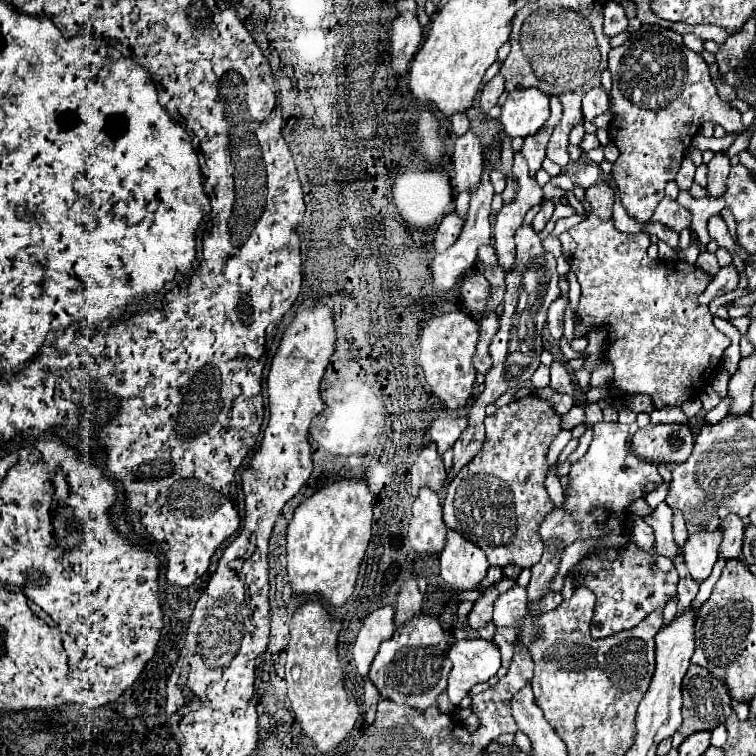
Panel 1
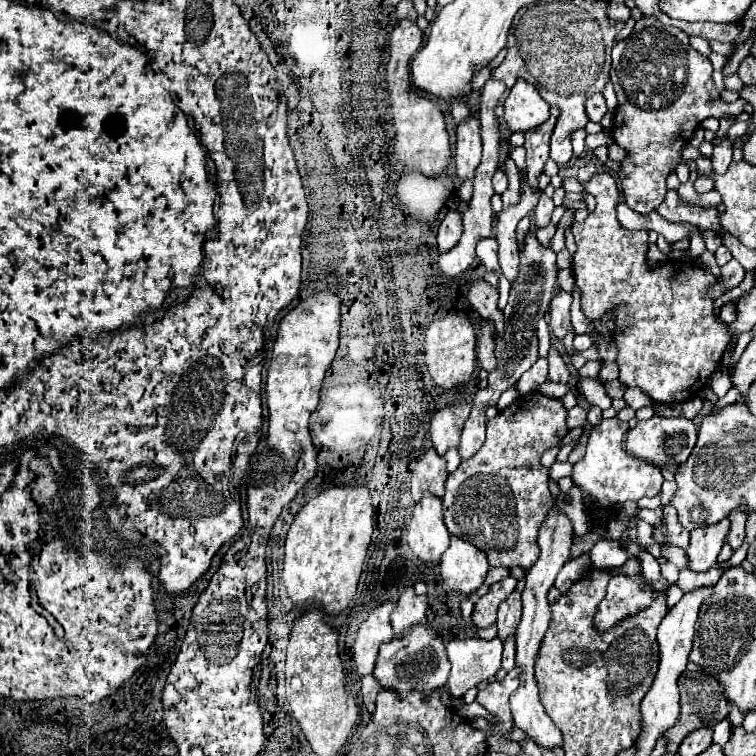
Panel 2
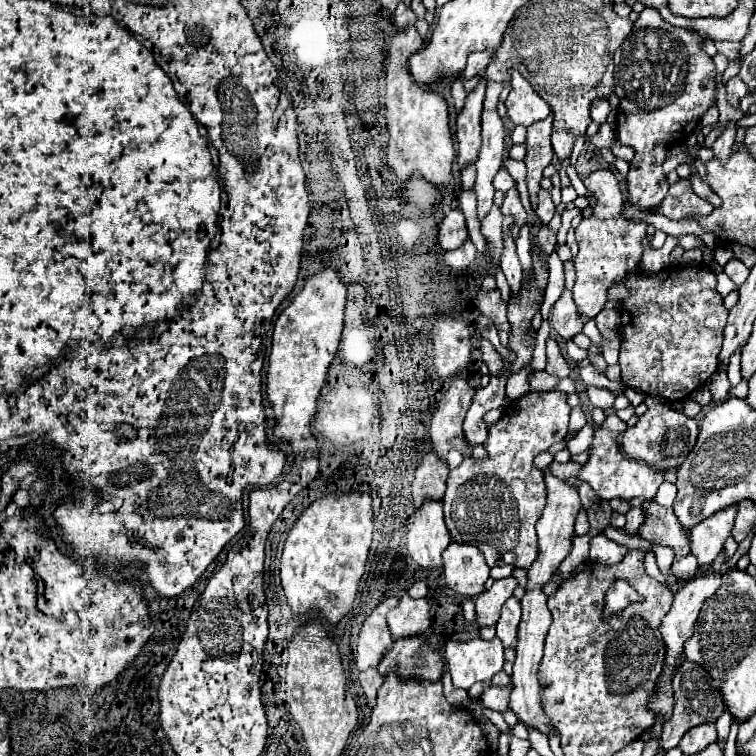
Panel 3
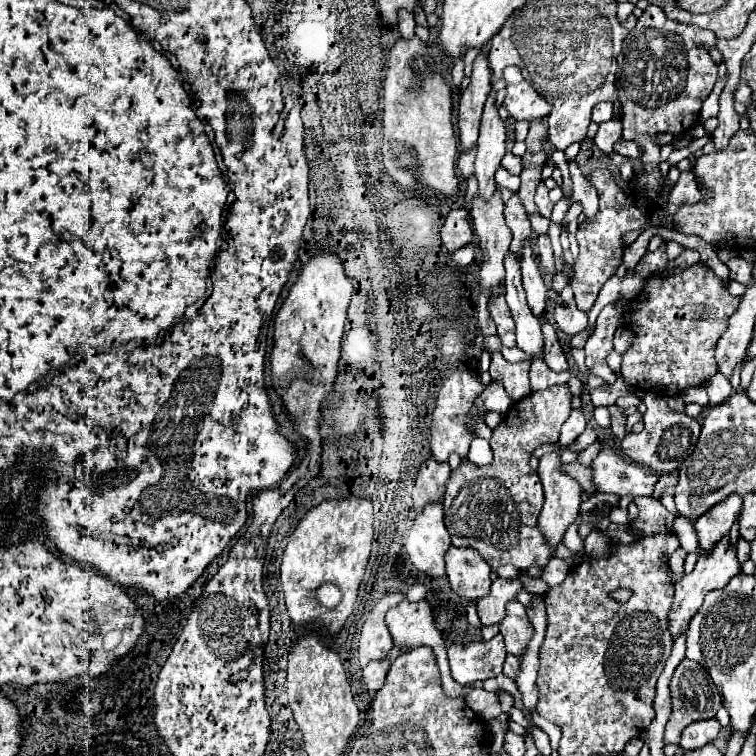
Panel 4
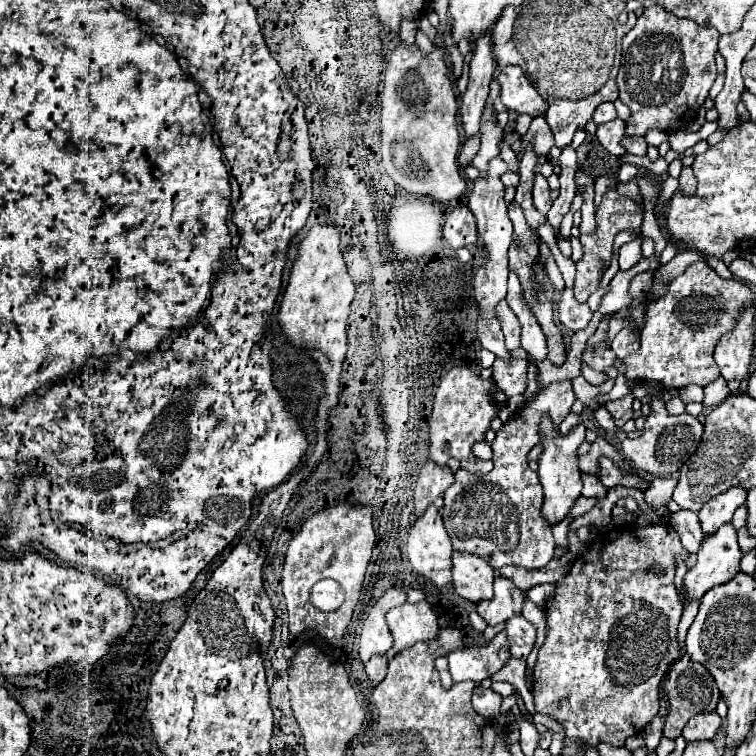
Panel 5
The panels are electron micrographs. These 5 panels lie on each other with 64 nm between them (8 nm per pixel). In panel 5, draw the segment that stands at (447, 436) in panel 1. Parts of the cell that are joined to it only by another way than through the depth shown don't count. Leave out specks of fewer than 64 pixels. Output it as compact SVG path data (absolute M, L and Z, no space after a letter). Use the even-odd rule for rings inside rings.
M454 366L440 382L436 394L434 394L434 408L430 414L430 458L444 466L448 458L458 458L458 460L472 460L472 446L476 442L484 440L484 432L490 428L490 420L498 416L502 408L508 408L516 412L524 396L514 396L510 398L506 406L496 406L490 396L490 388L494 388L494 380L482 380L478 374L474 374L466 366Z

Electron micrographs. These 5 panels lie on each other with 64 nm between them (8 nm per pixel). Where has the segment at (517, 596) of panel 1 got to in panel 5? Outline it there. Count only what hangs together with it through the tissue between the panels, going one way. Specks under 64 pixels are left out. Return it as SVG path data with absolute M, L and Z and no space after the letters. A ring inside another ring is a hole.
M514 614L514 618L510 618L506 622L506 634L508 634L508 642L510 642L510 654L514 658L526 660L536 642L534 624L528 622L522 614Z

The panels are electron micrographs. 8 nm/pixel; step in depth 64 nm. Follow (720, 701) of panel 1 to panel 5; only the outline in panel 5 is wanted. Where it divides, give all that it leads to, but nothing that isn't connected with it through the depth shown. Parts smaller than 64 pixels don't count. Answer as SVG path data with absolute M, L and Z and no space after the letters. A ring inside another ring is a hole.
M682 654L676 662L676 666L672 666L668 680L666 680L666 694L670 700L670 712L666 716L666 726L664 726L664 736L670 740L676 740L682 734L682 728L688 724L688 720L696 714L704 714L704 712L714 712L716 704L720 700L720 690L714 682L714 678L708 674L708 670L702 664L692 662L686 654Z

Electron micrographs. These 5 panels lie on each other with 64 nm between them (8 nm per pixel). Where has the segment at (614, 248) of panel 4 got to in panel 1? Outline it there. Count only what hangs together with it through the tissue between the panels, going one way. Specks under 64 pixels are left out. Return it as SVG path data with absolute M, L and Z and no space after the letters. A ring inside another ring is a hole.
M596 184L588 188L586 200L592 206L588 220L568 230L576 242L570 270L576 274L582 288L580 304L576 308L578 326L574 328L574 338L582 338L594 328L604 328L608 332L604 358L614 366L614 386L620 390L620 398L646 394L652 398L656 410L682 406L708 384L712 372L719 367L724 350L730 346L730 338L712 324L708 306L698 304L698 296L706 290L712 276L696 270L698 266L688 262L660 258L650 260L646 254L650 244L648 234L620 234L612 224L614 190L608 184Z

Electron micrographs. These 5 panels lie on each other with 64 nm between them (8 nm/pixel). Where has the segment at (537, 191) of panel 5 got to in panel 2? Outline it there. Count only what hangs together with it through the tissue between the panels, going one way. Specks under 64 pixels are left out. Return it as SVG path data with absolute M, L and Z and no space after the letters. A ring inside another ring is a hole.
M542 192L540 202L538 202L536 210L534 210L534 224L536 224L536 228L542 228L542 226L546 226L546 224L550 222L552 210L554 210L554 202L552 202L552 198L548 198L548 196Z

